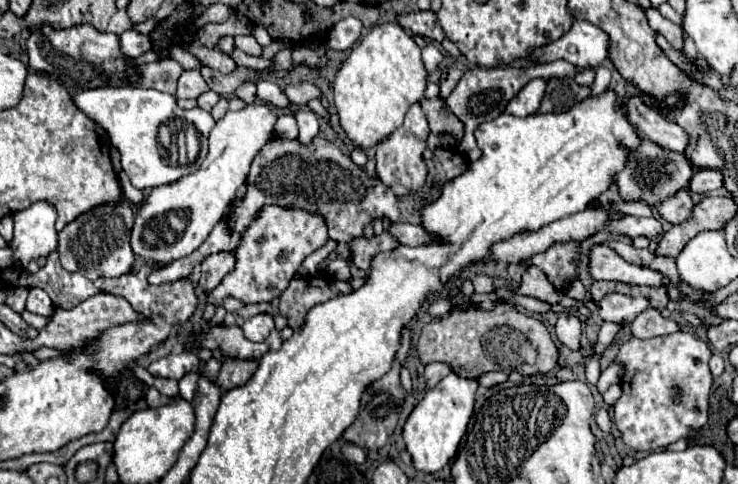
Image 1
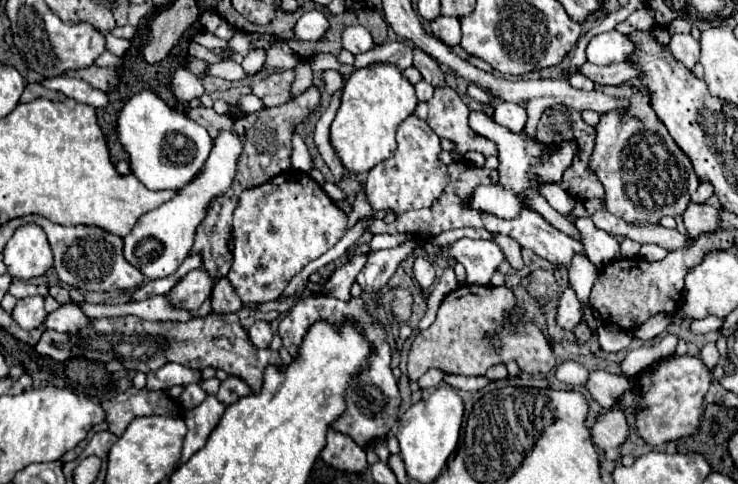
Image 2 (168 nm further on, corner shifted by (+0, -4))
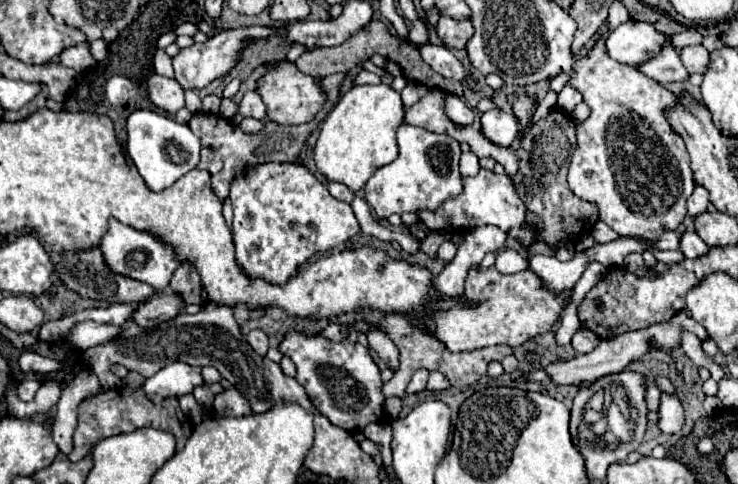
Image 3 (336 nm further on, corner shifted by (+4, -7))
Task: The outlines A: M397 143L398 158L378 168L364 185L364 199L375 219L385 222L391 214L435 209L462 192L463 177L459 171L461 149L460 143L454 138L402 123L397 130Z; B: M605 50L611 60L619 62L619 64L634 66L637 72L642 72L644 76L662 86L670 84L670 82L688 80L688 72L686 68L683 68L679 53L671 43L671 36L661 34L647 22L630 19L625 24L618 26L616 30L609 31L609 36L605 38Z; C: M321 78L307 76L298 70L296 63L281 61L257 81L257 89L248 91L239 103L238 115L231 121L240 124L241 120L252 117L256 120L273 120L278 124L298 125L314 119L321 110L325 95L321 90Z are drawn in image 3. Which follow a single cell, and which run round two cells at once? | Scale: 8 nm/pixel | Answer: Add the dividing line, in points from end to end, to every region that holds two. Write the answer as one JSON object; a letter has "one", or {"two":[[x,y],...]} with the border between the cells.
{"A":"one","B":{"two":[[670,41],[662,43],[656,52],[635,67]]},"C":{"two":[[257,89],[264,102],[266,118]]}}

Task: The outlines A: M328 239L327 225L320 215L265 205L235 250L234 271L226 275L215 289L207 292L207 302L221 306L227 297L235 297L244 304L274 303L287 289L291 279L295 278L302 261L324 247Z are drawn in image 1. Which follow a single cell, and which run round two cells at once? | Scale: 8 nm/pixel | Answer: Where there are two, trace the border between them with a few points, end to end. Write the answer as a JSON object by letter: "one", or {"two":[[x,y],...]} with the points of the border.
{"A":"one"}

